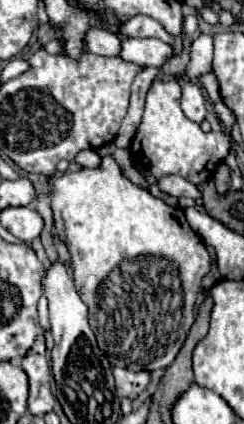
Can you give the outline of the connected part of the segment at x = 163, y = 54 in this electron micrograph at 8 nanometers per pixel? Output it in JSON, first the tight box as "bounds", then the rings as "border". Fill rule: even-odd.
{"bounds":[119,37,173,67],"border":[[[135,37],[121,39],[119,57],[139,67],[161,67],[167,59],[171,59],[171,55],[173,55],[171,45],[159,39],[135,39]]]}

